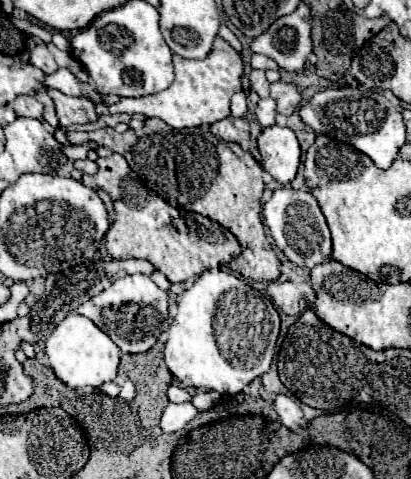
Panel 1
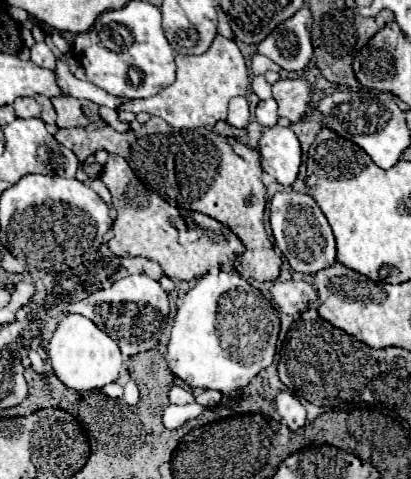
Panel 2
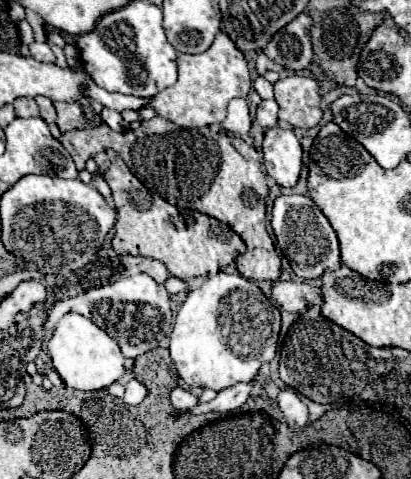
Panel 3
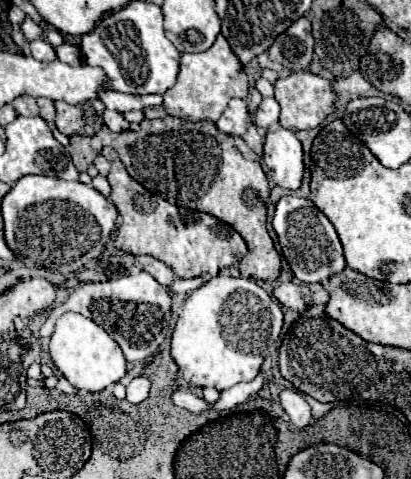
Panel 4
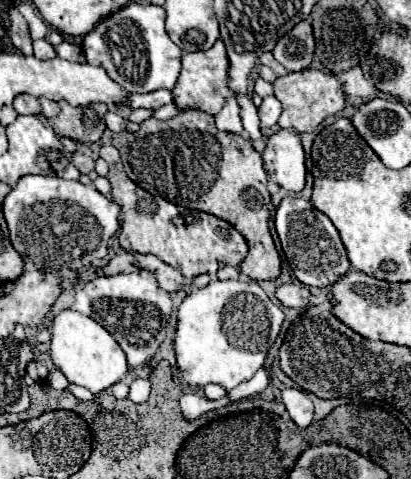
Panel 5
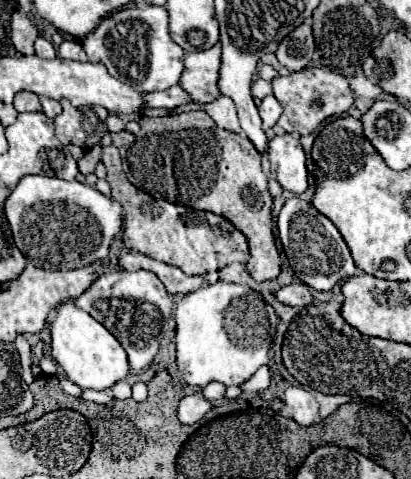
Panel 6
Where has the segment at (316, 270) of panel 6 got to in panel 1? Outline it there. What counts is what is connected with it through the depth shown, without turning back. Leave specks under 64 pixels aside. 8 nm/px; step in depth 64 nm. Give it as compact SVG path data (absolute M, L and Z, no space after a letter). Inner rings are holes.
M280 188L272 194L272 198L262 206L264 224L270 228L270 234L276 246L284 252L284 256L300 266L300 268L314 268L316 264L324 264L324 260L332 260L332 236L326 224L326 218L310 192L294 190L294 188Z

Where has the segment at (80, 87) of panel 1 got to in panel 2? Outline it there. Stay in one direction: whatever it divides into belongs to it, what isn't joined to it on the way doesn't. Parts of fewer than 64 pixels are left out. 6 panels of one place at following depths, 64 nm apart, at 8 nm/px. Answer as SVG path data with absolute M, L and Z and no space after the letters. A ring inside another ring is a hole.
M46 35L45 42L52 48L55 56L58 56L58 64L56 64L55 72L56 76L58 76L58 86L64 92L68 92L74 98L86 98L86 100L96 102L98 106L108 106L108 108L118 108L120 104L128 102L126 98L112 96L108 92L104 92L102 88L96 88L96 84L92 84L92 82L82 82L82 80L74 78L70 74L70 70L68 70L68 62L64 60L64 54L53 44L49 35Z

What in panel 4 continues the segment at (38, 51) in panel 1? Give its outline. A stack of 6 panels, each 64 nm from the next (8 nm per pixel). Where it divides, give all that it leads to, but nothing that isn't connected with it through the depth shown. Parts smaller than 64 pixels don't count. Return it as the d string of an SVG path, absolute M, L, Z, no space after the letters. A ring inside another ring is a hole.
M44 38L30 42L30 48L32 48L32 56L34 56L36 60L56 60L54 48L52 48Z

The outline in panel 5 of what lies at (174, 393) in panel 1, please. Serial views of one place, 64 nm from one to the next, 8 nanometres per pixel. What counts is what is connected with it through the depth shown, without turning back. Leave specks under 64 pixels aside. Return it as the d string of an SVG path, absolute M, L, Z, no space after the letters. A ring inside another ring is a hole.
M196 392L180 396L180 410L182 410L182 414L184 414L186 420L196 420L202 414L206 414L210 410L216 410L220 406L222 406L220 402L212 402L212 400L204 398L204 396L196 394Z

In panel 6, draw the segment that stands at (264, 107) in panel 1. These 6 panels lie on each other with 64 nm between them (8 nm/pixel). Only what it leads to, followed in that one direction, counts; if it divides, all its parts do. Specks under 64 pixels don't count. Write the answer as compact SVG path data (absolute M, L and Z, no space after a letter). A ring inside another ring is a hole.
M266 96L264 100L262 100L262 104L258 106L258 110L260 110L260 118L262 118L262 126L264 126L264 130L268 130L268 128L272 128L276 122L278 122L278 118L282 116L282 106L280 106L280 102L274 98L274 96Z

